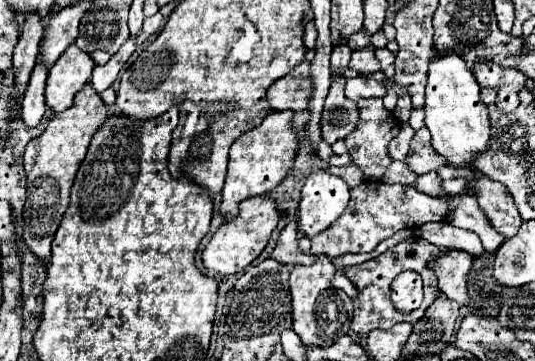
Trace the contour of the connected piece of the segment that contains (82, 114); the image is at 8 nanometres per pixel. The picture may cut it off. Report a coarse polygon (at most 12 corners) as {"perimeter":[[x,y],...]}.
{"perimeter":[[88,83],[26,145],[22,241],[44,263],[108,109]]}

